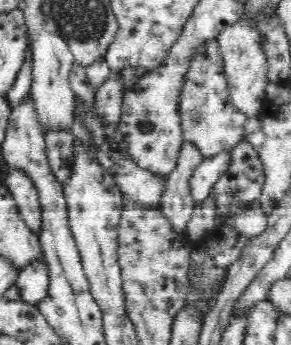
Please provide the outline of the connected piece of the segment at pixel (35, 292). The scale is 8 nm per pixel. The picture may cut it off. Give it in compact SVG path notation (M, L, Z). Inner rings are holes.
M35 262L25 270L19 270L16 286L20 289L20 299L32 306L39 306L47 297L49 289L48 266Z

